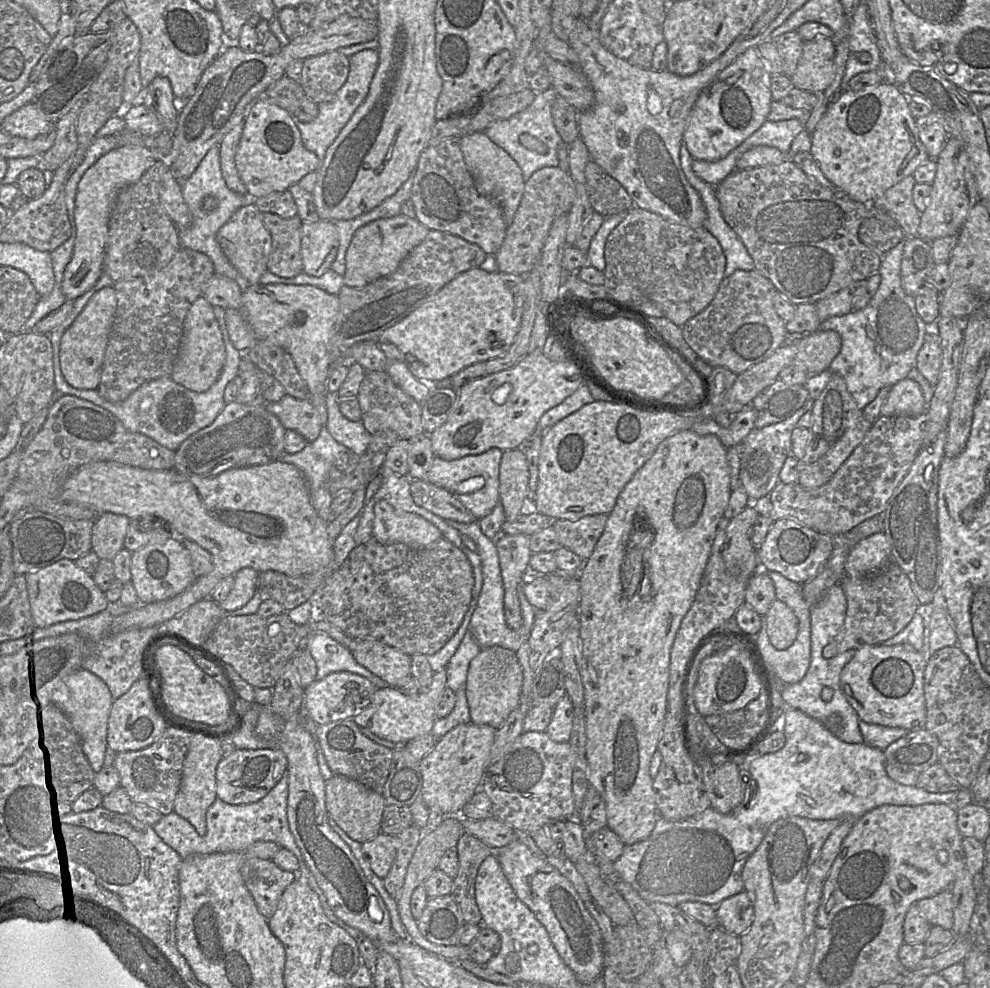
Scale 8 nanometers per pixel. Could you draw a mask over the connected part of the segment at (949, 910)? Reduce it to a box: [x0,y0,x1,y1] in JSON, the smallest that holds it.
[915,889,954,930]

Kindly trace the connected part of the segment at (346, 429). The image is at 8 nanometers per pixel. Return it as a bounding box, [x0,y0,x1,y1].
[326,393,372,455]

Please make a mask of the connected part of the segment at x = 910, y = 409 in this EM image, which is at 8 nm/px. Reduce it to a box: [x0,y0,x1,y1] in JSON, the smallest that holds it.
[880,377,926,416]

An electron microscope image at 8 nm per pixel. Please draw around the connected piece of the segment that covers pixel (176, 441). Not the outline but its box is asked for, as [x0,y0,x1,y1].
[48,272,243,450]

